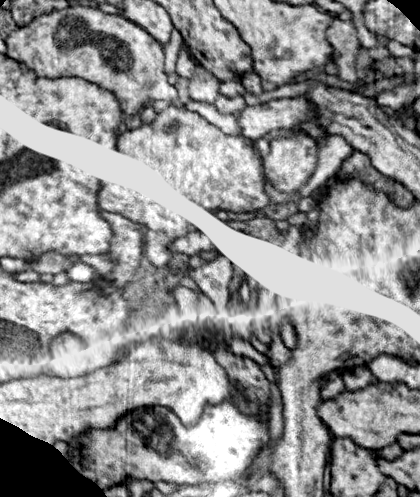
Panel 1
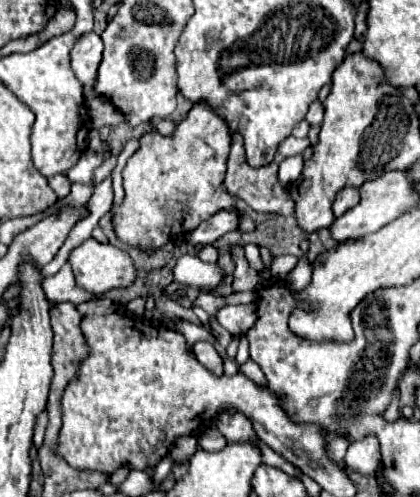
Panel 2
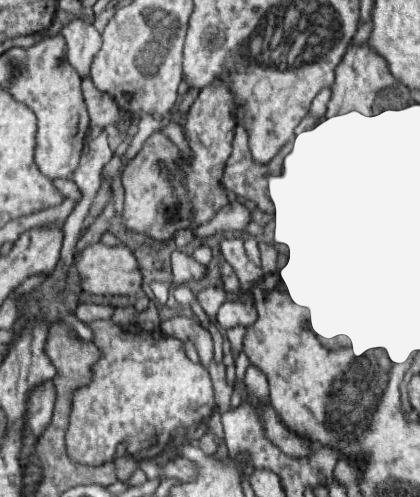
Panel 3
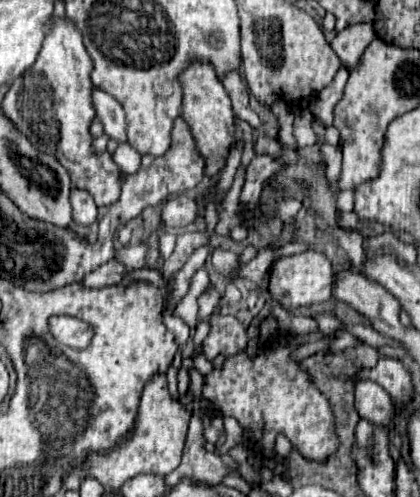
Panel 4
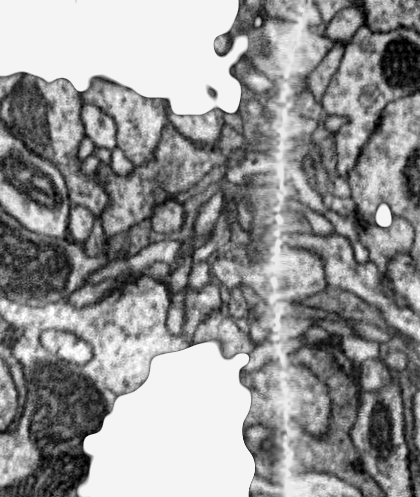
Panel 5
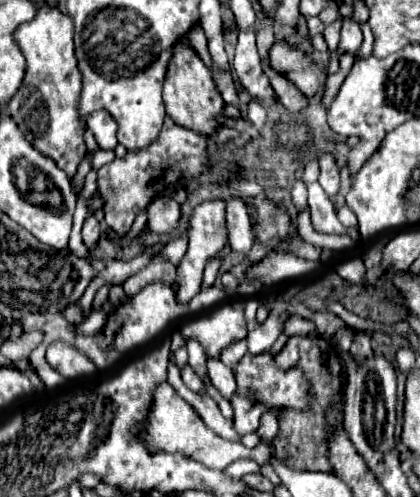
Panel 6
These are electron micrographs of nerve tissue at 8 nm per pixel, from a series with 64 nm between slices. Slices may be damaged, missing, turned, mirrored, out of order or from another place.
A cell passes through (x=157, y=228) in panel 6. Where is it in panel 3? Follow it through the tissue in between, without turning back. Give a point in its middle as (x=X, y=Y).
(x=233, y=217)

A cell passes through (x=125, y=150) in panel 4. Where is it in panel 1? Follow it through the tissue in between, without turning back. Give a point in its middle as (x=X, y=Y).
(x=80, y=272)

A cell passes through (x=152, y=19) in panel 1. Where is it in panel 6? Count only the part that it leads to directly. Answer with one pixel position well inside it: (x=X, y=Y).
(x=352, y=37)

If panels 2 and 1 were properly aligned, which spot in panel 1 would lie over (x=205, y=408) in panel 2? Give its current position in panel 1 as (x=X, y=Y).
(x=336, y=358)

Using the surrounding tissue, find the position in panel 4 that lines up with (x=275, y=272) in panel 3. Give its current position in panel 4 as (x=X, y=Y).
(x=143, y=269)

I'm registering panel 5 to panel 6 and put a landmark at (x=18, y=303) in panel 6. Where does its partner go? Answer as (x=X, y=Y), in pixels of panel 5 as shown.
(x=10, y=295)

